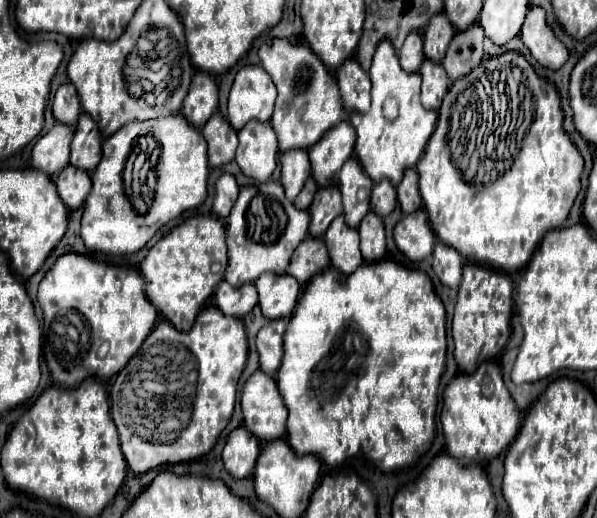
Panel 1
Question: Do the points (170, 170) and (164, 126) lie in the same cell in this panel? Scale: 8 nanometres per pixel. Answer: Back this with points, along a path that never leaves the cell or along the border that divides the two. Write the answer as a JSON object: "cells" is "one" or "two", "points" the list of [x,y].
{"cells":"one","points":[[169,148]]}

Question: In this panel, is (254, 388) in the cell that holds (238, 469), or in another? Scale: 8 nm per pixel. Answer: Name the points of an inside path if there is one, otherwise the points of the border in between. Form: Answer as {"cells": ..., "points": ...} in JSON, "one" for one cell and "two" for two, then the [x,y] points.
{"cells":"two","points":[[243,424],[249,431],[251,431],[253,435],[256,435],[256,438],[260,439],[260,442],[263,443]]}

